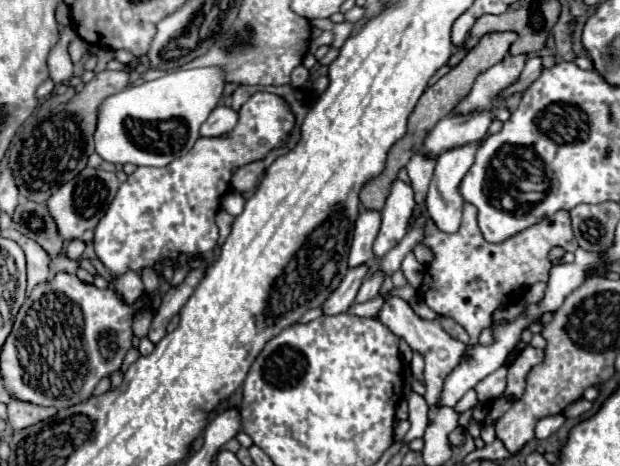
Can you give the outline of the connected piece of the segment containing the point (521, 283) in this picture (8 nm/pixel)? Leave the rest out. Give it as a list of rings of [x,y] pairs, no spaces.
[[[464,206],[462,226],[454,234],[444,234],[430,218],[426,218],[422,244],[434,252],[434,262],[428,266],[426,278],[420,286],[420,296],[434,312],[454,318],[468,332],[469,344],[474,345],[478,343],[480,330],[486,330],[492,325],[492,312],[498,306],[508,304],[510,296],[524,292],[534,282],[548,280],[552,268],[548,250],[552,246],[562,246],[568,252],[574,252],[578,242],[572,234],[570,214],[560,210],[552,218],[544,218],[544,222],[538,222],[536,226],[530,226],[512,238],[500,244],[492,244],[484,240],[476,218],[468,216],[468,208],[476,206]]]

